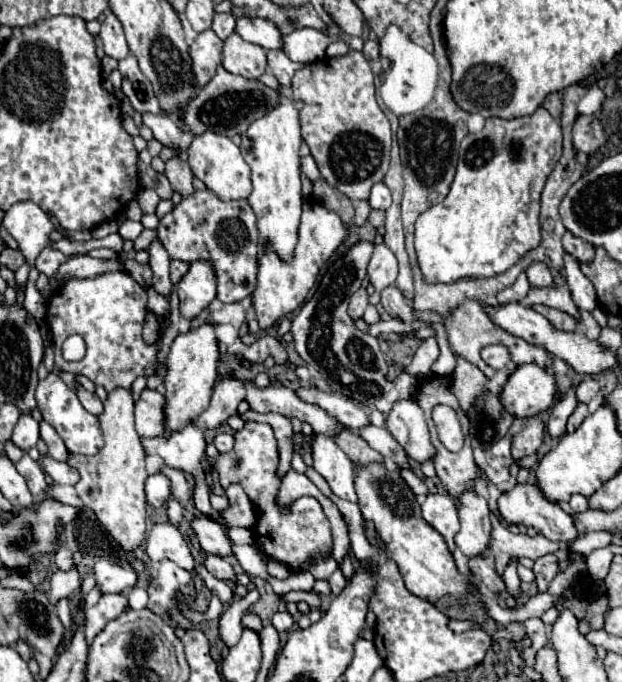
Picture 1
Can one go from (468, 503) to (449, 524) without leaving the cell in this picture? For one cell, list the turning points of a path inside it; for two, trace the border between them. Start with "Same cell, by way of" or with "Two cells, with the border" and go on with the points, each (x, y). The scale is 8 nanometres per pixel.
Two cells, with the border (456, 499), (457, 512), (459, 515), (460, 522), (460, 530), (458, 531), (458, 534), (455, 536), (457, 548)

